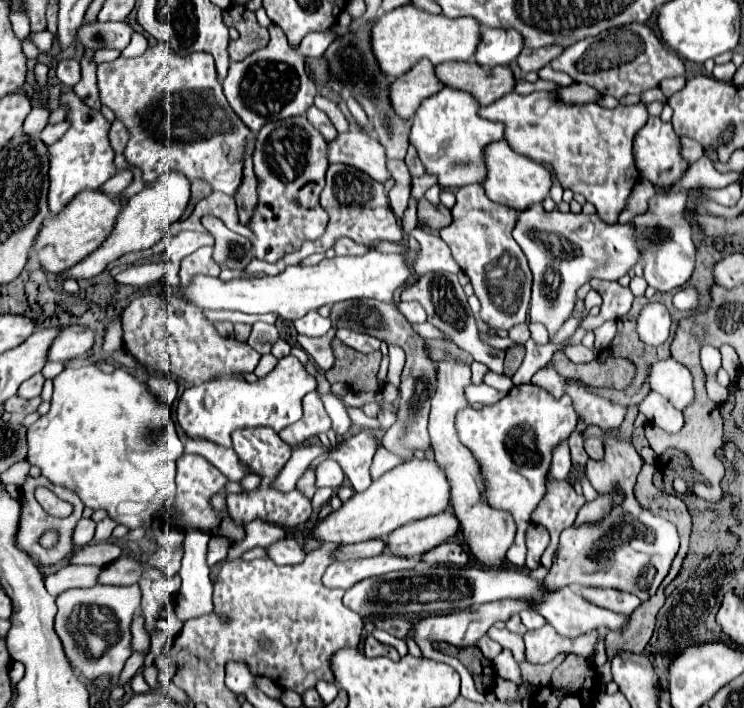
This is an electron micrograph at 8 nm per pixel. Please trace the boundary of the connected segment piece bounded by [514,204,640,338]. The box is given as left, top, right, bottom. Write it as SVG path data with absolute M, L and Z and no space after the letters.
M534 204L526 212L520 214L520 220L514 228L514 238L518 240L520 248L524 250L534 282L532 282L532 302L530 302L530 322L540 322L548 328L550 338L562 328L562 324L572 316L574 306L576 306L576 292L582 284L592 280L594 276L602 276L602 258L616 258L616 262L610 262L610 276L608 280L618 280L620 276L628 274L638 262L640 262L640 246L636 244L636 224L634 214L628 222L618 222L618 224L606 224L600 220L598 214L574 214L574 212L560 212L554 208L552 212L544 210L542 204Z

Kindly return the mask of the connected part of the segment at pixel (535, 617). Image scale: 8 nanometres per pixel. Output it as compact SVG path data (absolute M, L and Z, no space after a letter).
M526 612L524 616L522 616L522 624L528 628L528 630L532 630L532 628L540 628L540 626L544 626L544 618L540 616L540 614L534 614L534 612Z

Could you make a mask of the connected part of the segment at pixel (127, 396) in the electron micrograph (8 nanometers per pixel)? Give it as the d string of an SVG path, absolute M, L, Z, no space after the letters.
M88 364L88 366L81 366L80 368L72 368L66 366L62 374L58 374L54 378L54 394L52 394L52 408L48 414L44 414L36 424L32 424L28 428L28 462L38 466L40 472L52 480L52 484L60 484L68 490L72 490L74 494L78 494L78 498L92 510L106 510L108 516L118 522L118 524L124 524L128 526L130 530L134 528L142 528L144 524L152 522L158 514L166 514L166 506L174 500L174 476L176 476L176 460L182 456L184 452L184 444L176 432L176 426L172 422L172 416L170 416L170 410L162 404L158 404L152 394L148 392L148 388L144 384L140 384L130 372L122 370L122 368L116 368L114 374L104 374L96 364Z

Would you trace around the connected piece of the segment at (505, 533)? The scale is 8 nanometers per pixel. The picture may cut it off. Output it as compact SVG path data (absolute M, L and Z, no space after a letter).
M446 358L438 362L438 390L432 398L432 410L430 410L431 447L434 448L436 462L446 470L450 482L452 482L452 500L450 506L454 514L458 516L462 524L462 536L468 546L468 554L480 568L488 568L488 572L510 572L514 566L506 560L506 552L514 542L516 536L516 522L508 512L500 512L500 508L488 508L484 504L484 476L480 472L480 462L464 444L460 442L460 436L456 432L456 416L462 408L466 408L464 388L470 384L470 366L454 362L452 358Z

